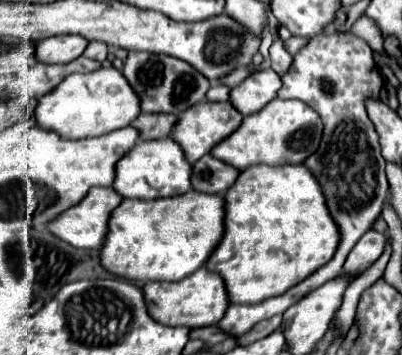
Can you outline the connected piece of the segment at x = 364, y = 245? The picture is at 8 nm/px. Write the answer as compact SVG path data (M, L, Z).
M369 229L353 247L353 251L349 253L343 271L345 273L361 273L365 271L373 261L379 259L379 255L383 253L385 247L385 235L377 233L373 229Z

